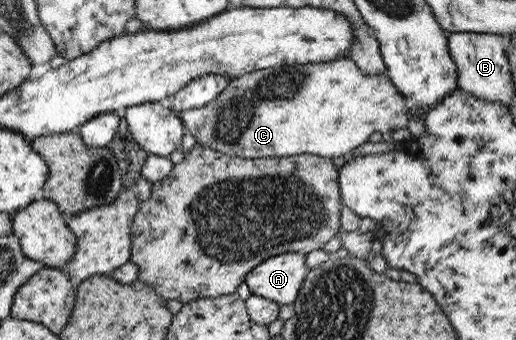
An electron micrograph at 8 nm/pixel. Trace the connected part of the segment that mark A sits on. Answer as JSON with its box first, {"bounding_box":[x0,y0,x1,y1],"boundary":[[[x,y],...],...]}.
{"bounding_box":[244,252,308,306],"boundary":[[[287,252],[267,258],[244,276],[250,294],[287,306],[295,300],[308,268],[305,254]]]}

